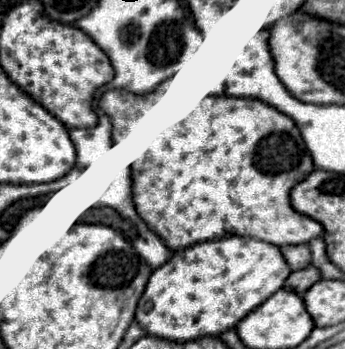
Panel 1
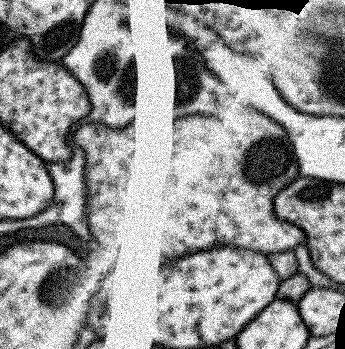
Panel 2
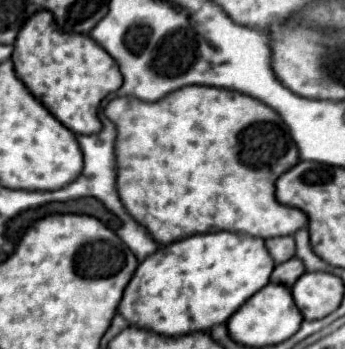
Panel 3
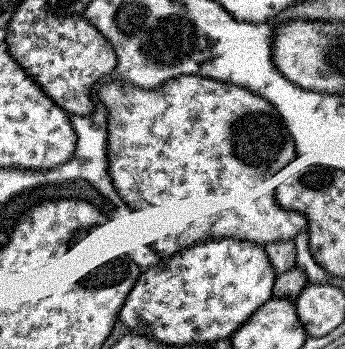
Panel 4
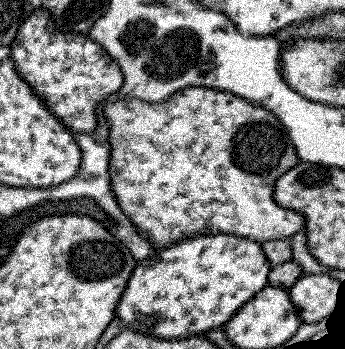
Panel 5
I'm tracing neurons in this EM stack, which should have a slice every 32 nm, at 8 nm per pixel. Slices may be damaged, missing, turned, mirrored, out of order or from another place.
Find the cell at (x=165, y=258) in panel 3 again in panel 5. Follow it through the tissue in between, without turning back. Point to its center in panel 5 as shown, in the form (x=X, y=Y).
(x=200, y=284)

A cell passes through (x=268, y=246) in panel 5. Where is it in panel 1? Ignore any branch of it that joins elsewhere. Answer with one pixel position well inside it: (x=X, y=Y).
(x=298, y=257)

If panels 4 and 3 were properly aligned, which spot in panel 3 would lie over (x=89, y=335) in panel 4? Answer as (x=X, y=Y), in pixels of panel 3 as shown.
(x=86, y=327)

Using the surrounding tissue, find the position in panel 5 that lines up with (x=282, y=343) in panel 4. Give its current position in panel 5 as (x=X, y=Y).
(x=277, y=328)

